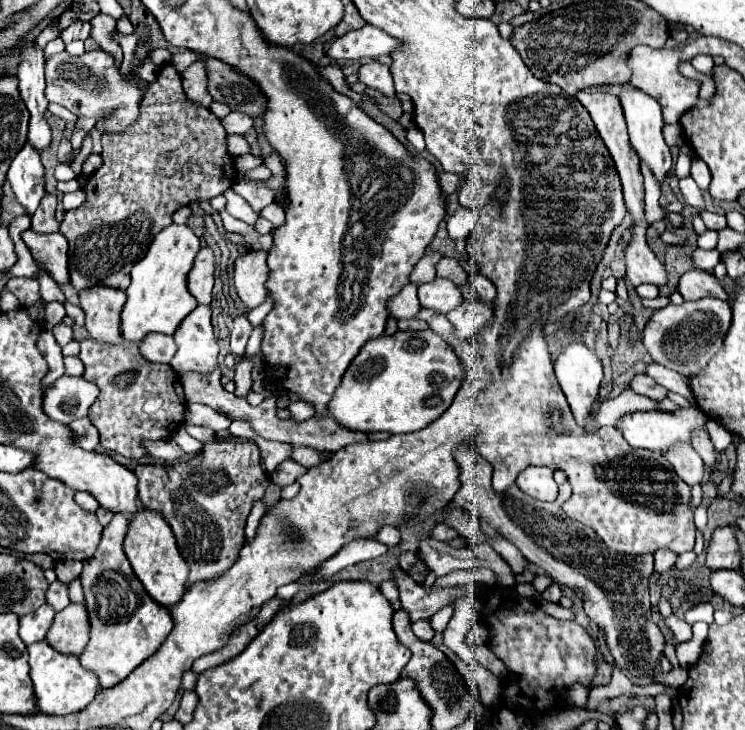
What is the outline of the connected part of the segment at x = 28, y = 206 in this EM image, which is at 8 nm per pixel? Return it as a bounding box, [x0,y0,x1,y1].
[7,143,45,215]

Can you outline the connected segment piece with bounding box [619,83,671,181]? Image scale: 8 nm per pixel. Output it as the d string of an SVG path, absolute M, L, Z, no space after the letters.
M623 85L621 87L621 93L619 93L619 101L621 101L621 107L623 107L623 113L625 113L625 119L627 119L627 127L629 127L629 139L631 139L631 145L635 147L637 155L651 167L651 171L655 173L657 181L663 181L667 171L671 169L671 153L669 153L669 147L663 139L663 111L659 107L659 103L653 99L653 97L647 97L643 91L639 91L637 87L629 87Z

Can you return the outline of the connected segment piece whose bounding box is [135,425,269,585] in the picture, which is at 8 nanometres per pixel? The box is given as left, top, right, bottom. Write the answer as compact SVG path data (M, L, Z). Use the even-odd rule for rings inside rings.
M185 425L185 428L191 436L203 443L201 451L195 457L175 465L157 465L157 463L137 465L135 475L139 479L139 499L143 507L161 511L167 523L171 525L177 537L177 547L191 567L189 585L193 585L197 581L219 577L237 561L245 541L243 527L245 527L247 515L251 513L255 501L263 499L269 487L269 475L261 469L261 453L253 441L243 441L243 443L221 441L208 428L191 425Z

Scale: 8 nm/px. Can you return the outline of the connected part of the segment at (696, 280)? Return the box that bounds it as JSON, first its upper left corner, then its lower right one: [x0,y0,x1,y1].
[679,269,729,301]

